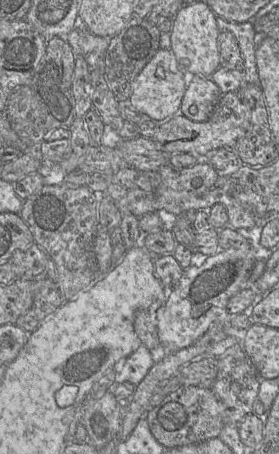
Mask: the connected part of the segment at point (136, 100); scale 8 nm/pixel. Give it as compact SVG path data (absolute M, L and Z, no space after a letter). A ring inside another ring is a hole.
M159 48L135 78L130 102L135 109L148 115L152 120L164 122L180 113L185 91L185 74L179 69L174 53L171 49Z

